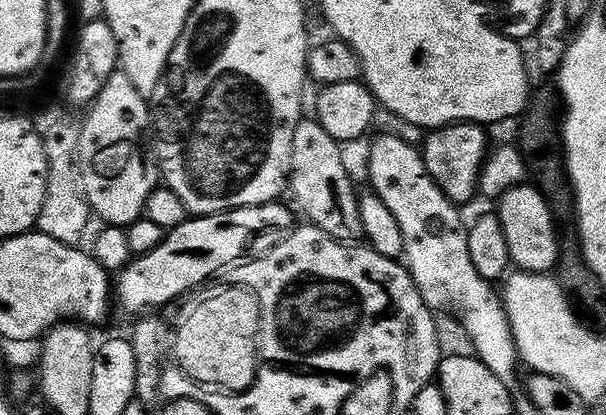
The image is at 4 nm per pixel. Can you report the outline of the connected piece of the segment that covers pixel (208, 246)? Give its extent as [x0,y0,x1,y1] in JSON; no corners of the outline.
[115,200,295,313]

